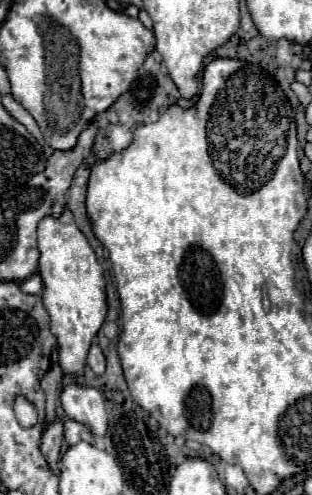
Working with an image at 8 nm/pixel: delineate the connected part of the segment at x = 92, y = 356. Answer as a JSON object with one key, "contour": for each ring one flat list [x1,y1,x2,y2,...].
{"contour":[[93,342,91,350,87,354,87,366,95,372,95,374,103,374,105,372,105,356,101,352,101,348]]}

